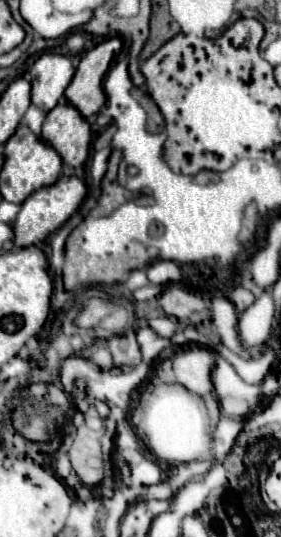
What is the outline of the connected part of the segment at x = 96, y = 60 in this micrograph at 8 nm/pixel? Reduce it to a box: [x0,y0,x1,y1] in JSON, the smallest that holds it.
[65,37,123,117]

